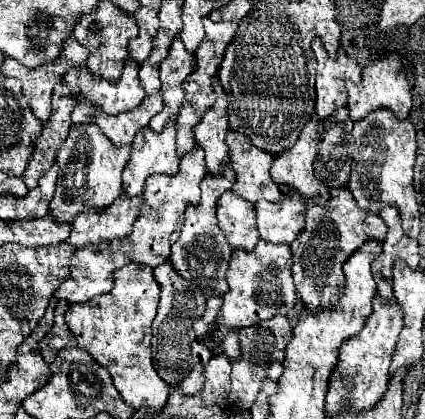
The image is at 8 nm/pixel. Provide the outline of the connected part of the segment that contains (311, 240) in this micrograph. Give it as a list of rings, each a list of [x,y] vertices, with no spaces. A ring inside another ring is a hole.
[[[334,188],[330,192],[330,198],[326,204],[316,204],[314,200],[306,202],[306,226],[300,236],[290,244],[294,264],[292,264],[292,276],[296,282],[296,290],[300,294],[300,300],[310,310],[324,310],[338,304],[338,296],[344,288],[344,276],[342,276],[342,264],[346,258],[362,246],[366,240],[384,240],[388,226],[380,218],[380,214],[364,212],[352,200],[352,192],[348,188]]]

